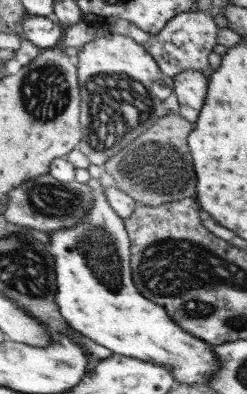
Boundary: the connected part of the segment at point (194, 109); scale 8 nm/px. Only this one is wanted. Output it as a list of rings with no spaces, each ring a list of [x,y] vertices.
[[[186,70],[173,78],[174,89],[181,103],[178,113],[196,123],[209,95],[209,80],[198,70]]]

